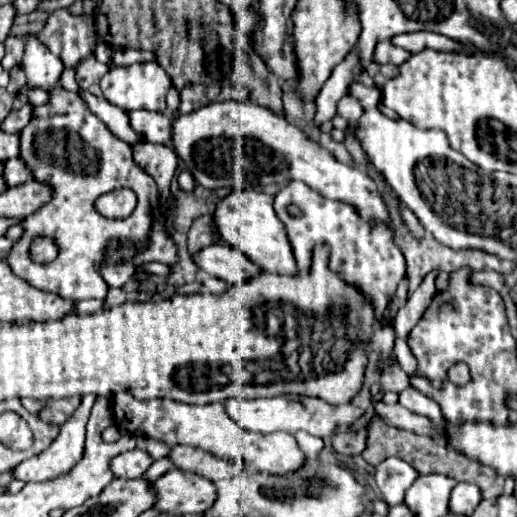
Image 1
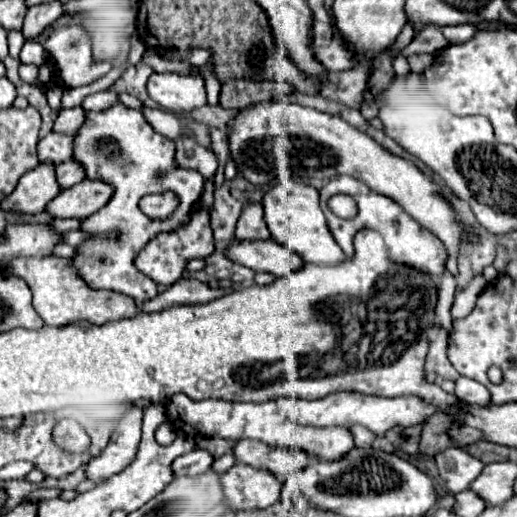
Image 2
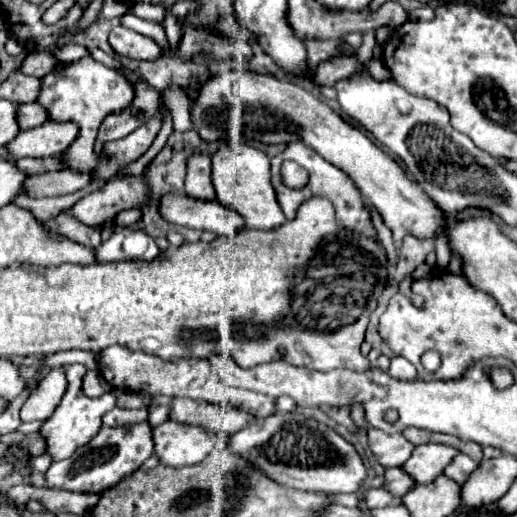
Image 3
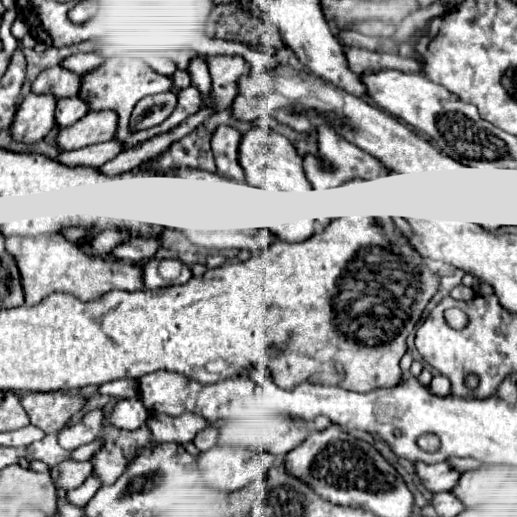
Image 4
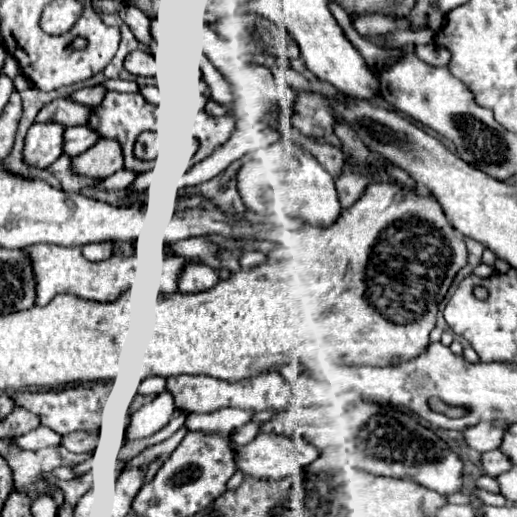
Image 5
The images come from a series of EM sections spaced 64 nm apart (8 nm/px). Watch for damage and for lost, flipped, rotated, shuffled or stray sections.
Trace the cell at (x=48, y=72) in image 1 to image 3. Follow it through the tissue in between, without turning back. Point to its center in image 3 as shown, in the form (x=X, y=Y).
(x=25, y=19)

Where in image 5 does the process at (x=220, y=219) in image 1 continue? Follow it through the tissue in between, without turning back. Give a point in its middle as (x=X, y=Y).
(x=294, y=182)

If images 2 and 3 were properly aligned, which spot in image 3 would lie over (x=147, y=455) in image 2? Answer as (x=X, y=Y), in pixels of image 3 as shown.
(x=74, y=405)

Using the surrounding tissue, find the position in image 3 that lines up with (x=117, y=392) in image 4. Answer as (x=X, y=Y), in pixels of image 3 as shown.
(x=79, y=363)

